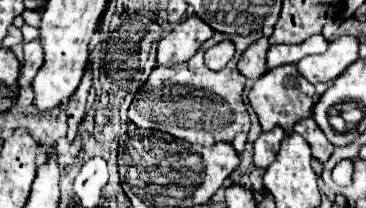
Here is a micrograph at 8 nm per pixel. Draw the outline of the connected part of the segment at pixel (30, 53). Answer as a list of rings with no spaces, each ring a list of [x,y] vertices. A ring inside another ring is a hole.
[[[38,37],[24,45],[24,63],[22,63],[22,73],[20,73],[18,85],[20,87],[30,85],[34,75],[38,73],[40,65],[42,65],[42,45],[40,45],[40,37]]]

